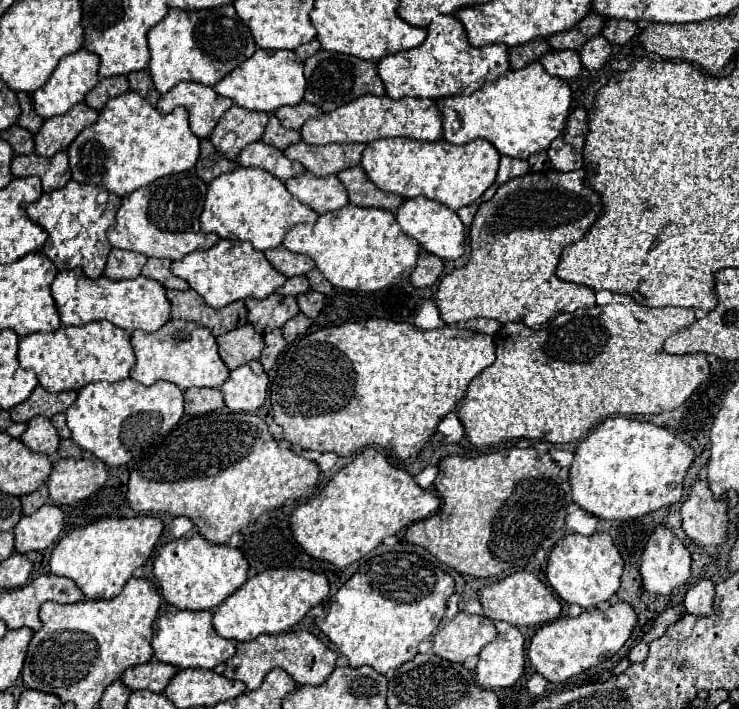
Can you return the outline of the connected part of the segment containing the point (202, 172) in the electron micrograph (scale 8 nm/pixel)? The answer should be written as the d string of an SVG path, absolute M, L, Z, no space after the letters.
M203 139L201 141L201 157L197 161L197 175L205 181L205 183L211 183L215 177L223 175L223 173L229 173L233 169L237 169L237 163L223 157L209 139Z

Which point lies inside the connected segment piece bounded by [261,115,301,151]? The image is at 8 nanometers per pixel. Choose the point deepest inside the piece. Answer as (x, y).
(275, 134)

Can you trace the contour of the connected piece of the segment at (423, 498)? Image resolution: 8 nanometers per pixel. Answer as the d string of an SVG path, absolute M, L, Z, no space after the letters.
M365 449L345 465L319 497L299 505L291 515L295 541L313 557L337 567L349 567L373 551L385 537L397 535L415 521L427 519L439 509L439 497L421 489L411 473L393 467L385 455Z

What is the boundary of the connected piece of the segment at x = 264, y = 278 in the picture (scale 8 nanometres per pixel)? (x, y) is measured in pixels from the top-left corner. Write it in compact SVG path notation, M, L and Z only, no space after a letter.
M221 239L215 247L207 251L193 251L181 261L175 261L171 265L171 271L173 275L187 279L191 289L195 289L205 299L205 303L215 309L247 297L265 299L267 295L283 287L283 283L287 281L287 277L275 271L275 267L271 267L271 263L267 261L267 257L255 247L251 247L251 243L231 239Z

